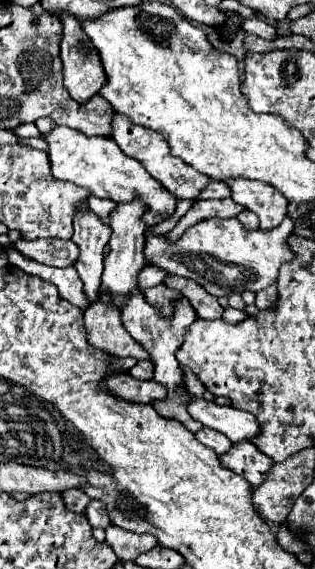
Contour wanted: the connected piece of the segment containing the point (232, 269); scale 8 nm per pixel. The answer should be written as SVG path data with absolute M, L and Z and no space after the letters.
M235 217L231 219L205 219L185 231L175 243L167 243L163 235L147 237L145 257L153 259L159 269L169 275L181 275L197 281L215 297L229 297L231 293L243 291L261 291L277 281L279 267L287 261L293 261L293 249L287 239L291 235L291 219L285 217L281 225L263 231L247 231Z

